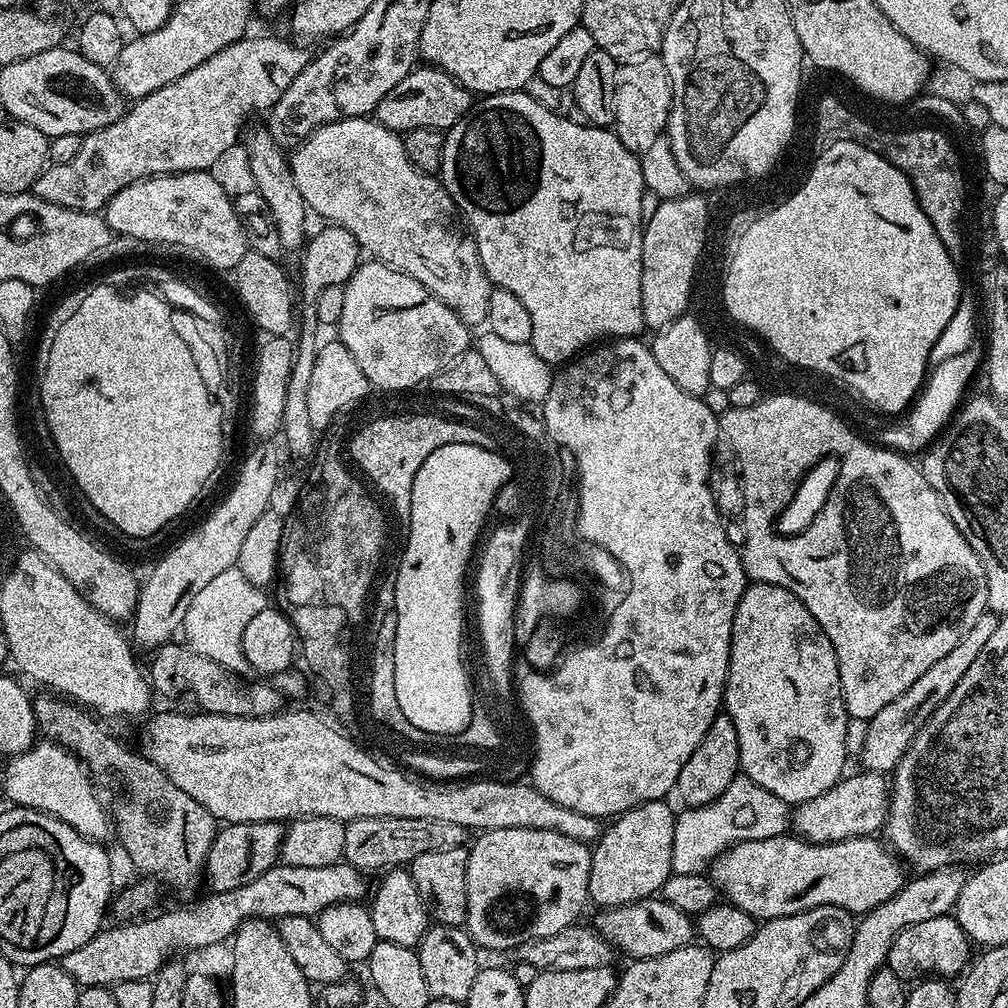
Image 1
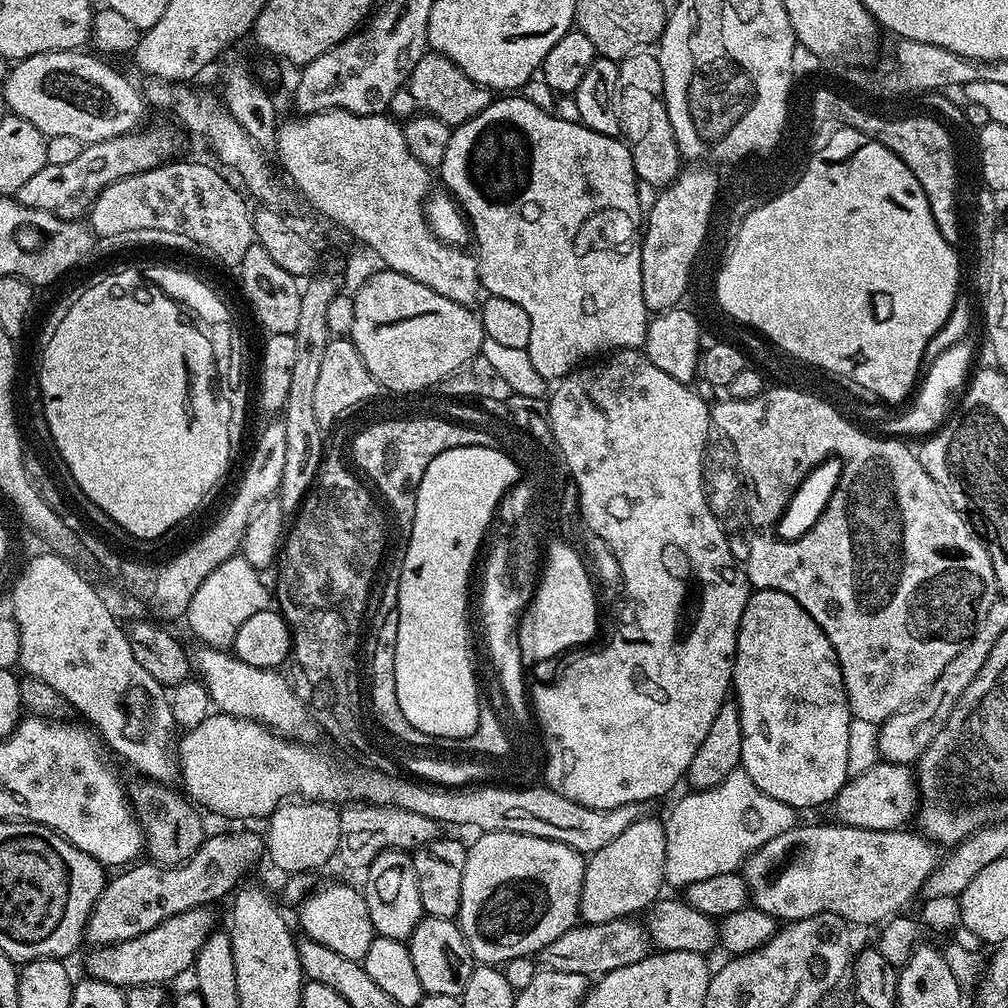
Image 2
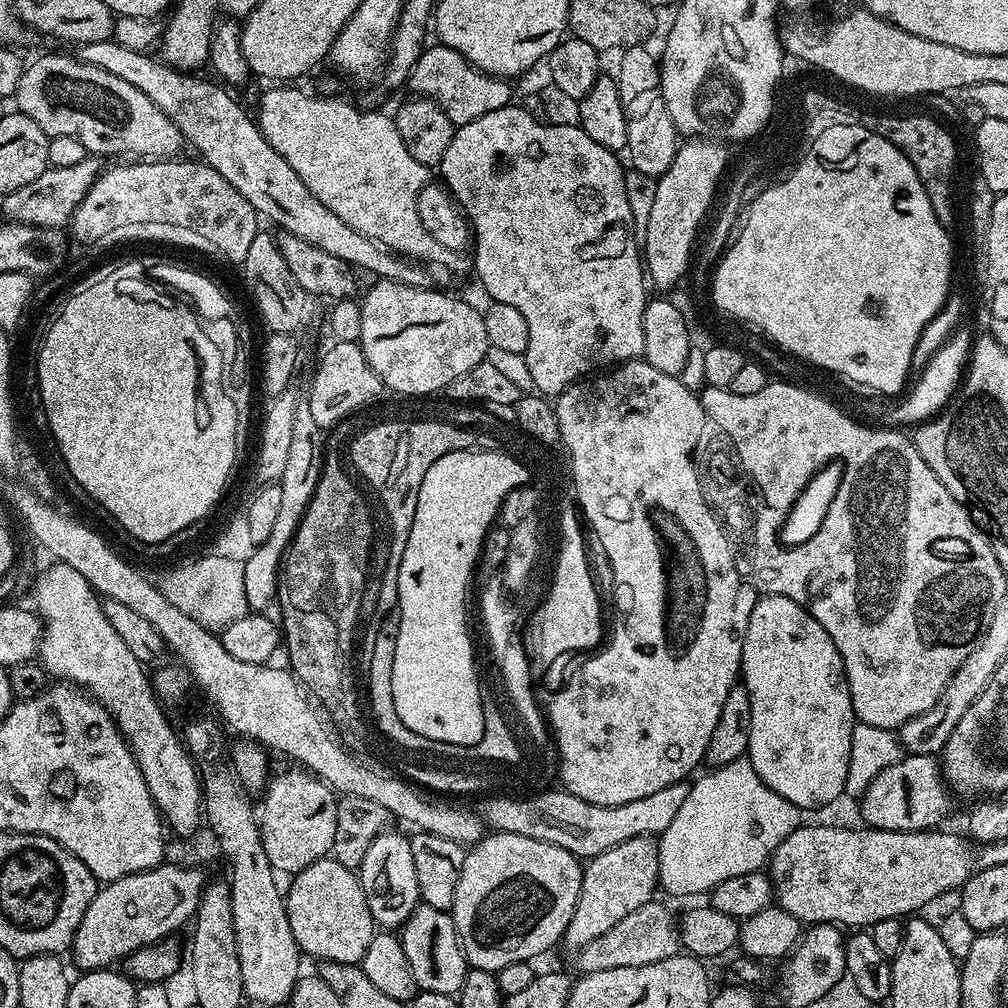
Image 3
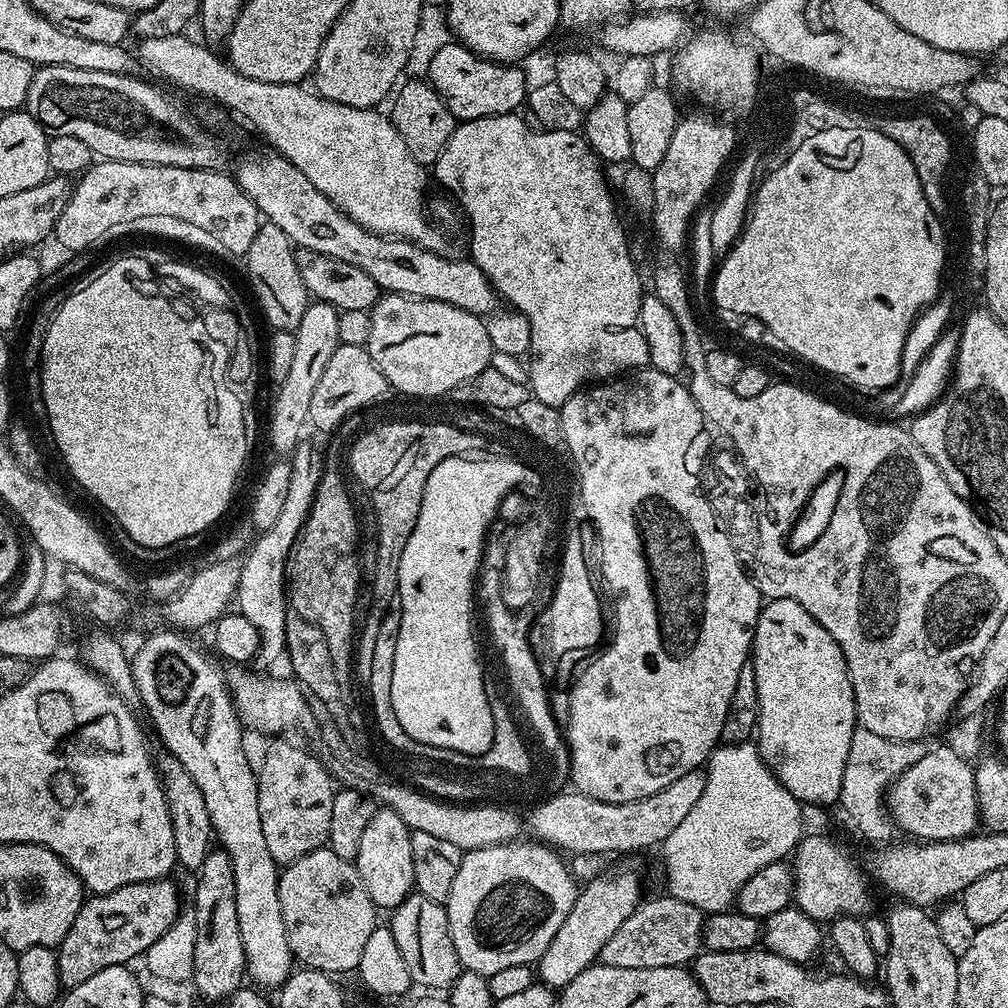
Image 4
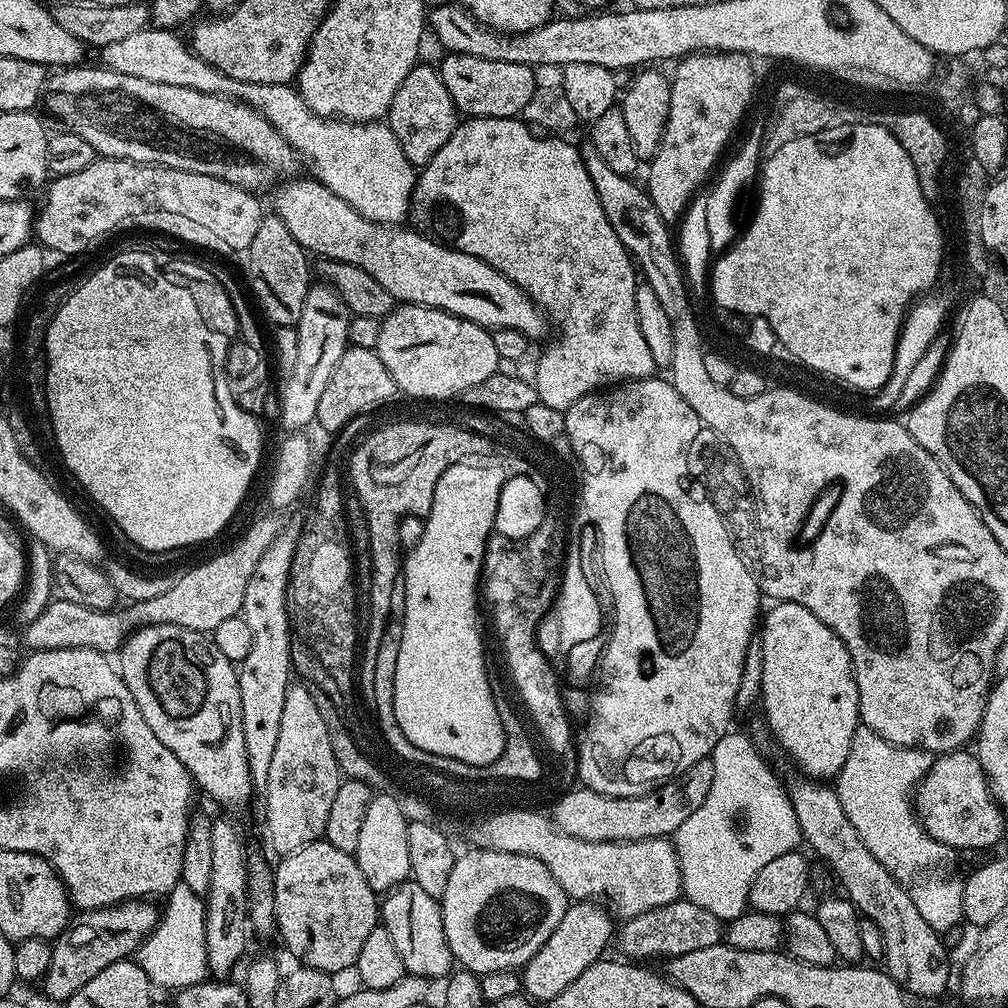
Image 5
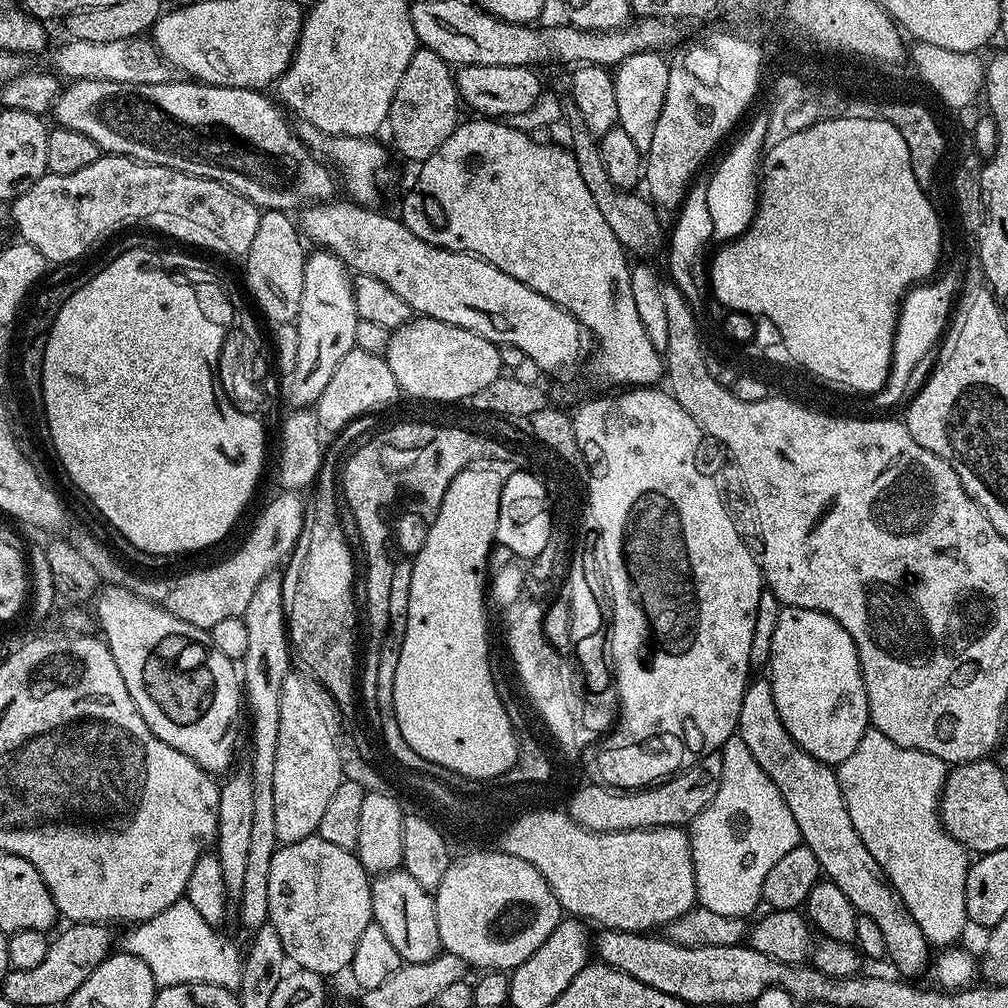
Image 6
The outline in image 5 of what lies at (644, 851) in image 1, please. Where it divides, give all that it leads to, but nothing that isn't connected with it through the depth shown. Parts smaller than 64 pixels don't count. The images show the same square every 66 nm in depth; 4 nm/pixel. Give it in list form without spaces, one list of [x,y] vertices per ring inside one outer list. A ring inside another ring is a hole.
[[[600,902],[569,903],[566,914],[562,914],[562,922],[554,926],[554,934],[546,938],[546,942],[531,956],[522,969],[522,988],[533,1001],[547,1002],[558,998],[582,970],[596,963],[605,955],[604,952],[614,940],[614,916]]]

